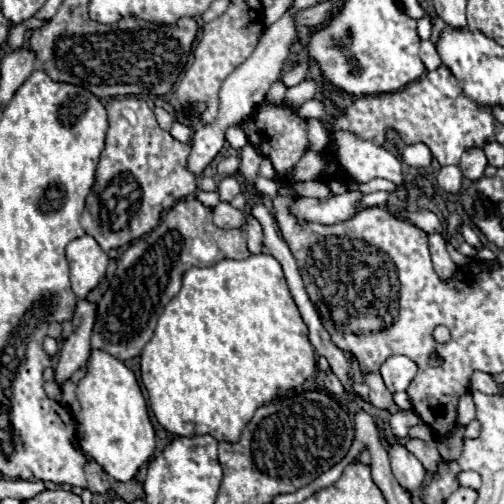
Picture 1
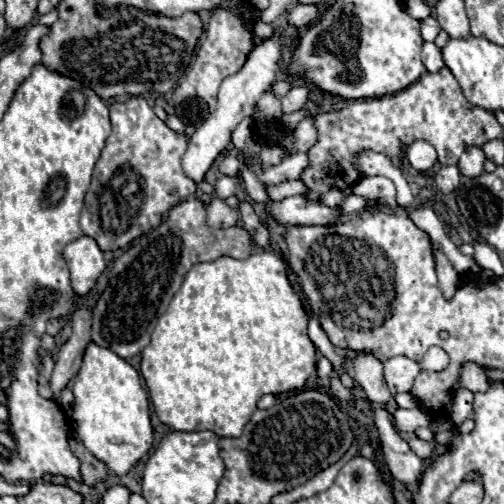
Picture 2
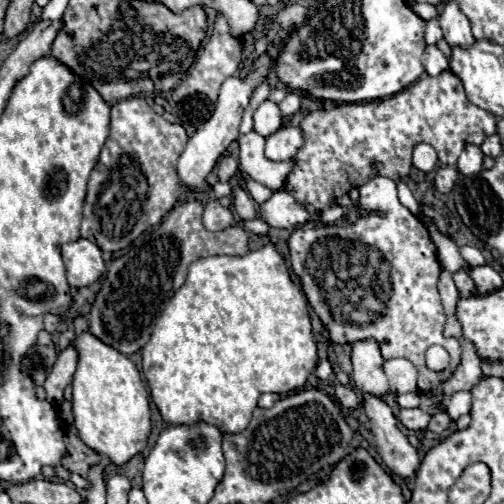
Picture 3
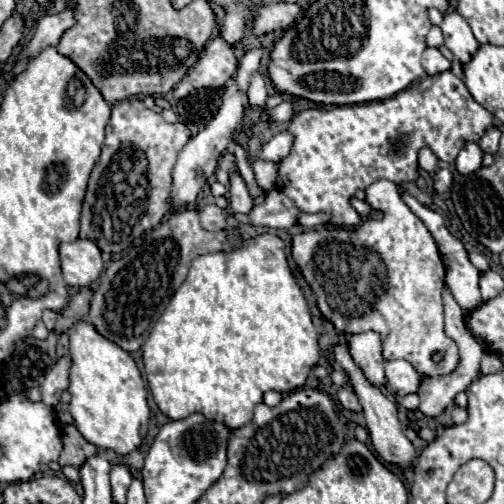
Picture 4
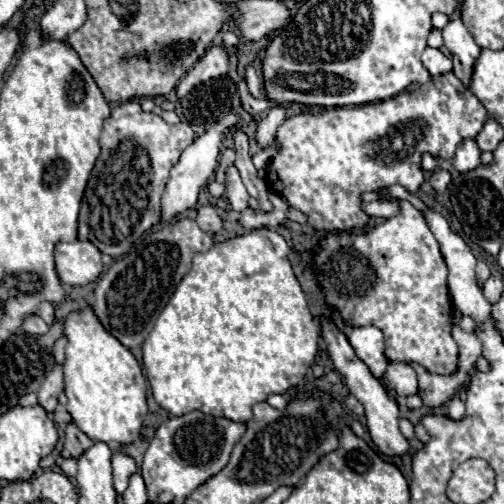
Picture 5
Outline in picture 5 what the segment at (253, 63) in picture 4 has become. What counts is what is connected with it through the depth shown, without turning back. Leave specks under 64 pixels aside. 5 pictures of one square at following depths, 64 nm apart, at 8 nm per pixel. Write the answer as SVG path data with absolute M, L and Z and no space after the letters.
M244 79L237 84L237 91L239 93L242 106L250 114L258 114L258 112L268 110L276 104L276 102L274 102L274 100L270 100L270 98L256 99L250 95L247 83Z

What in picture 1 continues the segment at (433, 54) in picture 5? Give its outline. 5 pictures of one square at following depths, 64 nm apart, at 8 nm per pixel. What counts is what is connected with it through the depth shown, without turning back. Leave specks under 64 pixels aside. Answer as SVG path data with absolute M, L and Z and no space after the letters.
M430 40L420 42L420 58L422 58L422 62L424 62L424 66L428 70L434 70L434 68L438 68L442 64L442 60L440 60L440 56L436 52L436 46Z

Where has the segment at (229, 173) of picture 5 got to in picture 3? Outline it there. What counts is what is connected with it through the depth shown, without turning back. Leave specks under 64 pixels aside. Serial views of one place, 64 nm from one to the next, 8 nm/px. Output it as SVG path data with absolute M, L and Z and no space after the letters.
M242 188L234 190L234 210L242 220L254 220L256 218L256 202Z

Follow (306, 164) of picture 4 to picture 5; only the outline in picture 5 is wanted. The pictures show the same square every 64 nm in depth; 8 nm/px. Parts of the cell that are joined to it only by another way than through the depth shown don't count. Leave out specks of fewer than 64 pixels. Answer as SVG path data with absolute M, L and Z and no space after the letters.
M452 72L434 76L416 90L402 92L382 102L346 108L324 108L318 114L302 112L298 116L290 116L278 128L276 138L282 144L282 150L270 162L270 172L267 172L267 181L271 185L269 188L284 196L292 208L304 212L308 216L308 226L316 230L342 232L364 228L370 218L360 208L360 192L370 192L392 184L400 184L410 192L408 182L422 182L422 168L418 160L424 152L430 152L442 160L452 160L460 142L475 138L488 118L490 116L480 100L476 100L470 88L466 88Z

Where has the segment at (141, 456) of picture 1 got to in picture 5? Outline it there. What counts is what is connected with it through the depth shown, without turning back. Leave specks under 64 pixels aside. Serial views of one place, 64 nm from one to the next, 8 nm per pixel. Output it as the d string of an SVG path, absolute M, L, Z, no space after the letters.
M90 308L68 316L64 334L68 338L64 392L68 396L66 408L72 420L94 442L116 442L120 446L134 444L134 440L142 434L142 424L148 414L146 380L140 364L128 348L100 328L100 322Z

